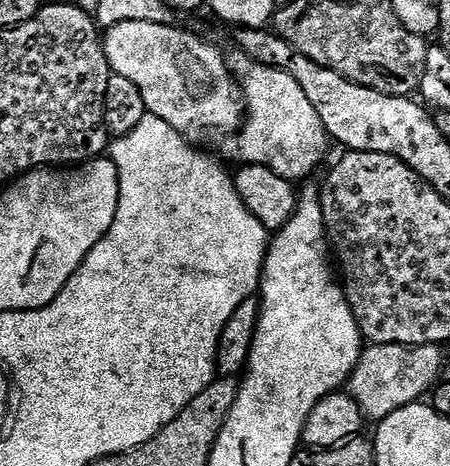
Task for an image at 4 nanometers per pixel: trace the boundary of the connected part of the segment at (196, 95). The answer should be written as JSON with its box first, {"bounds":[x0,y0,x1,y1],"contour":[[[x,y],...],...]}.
{"bounds":[102,21,244,142],"contour":[[[122,21],[105,29],[102,49],[110,63],[111,73],[133,82],[140,90],[140,98],[144,98],[147,113],[156,118],[164,118],[164,122],[168,122],[172,130],[191,142],[204,139],[206,132],[237,133],[244,119],[244,101],[242,90],[232,75],[231,65],[227,60],[225,62],[212,45],[176,27],[173,23]]]}

